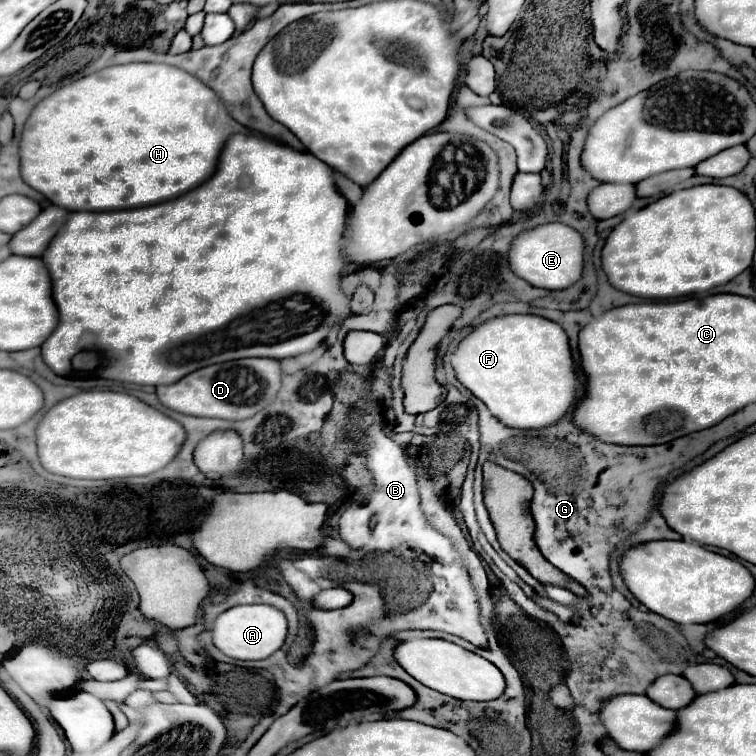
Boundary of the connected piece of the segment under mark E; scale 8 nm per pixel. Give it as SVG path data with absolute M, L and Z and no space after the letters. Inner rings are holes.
M545 223L533 227L531 231L523 231L523 235L517 235L515 243L511 243L511 253L507 261L511 263L515 275L527 279L527 283L553 291L553 289L565 289L581 279L583 249L585 249L583 237L573 227L563 223Z

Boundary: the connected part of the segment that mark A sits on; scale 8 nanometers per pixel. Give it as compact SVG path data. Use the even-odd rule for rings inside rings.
M237 605L217 615L211 627L213 645L231 659L267 659L273 655L287 637L285 615L271 605Z

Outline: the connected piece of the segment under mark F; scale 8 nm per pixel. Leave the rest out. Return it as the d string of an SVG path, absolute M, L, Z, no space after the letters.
M499 315L477 325L451 355L455 377L507 427L535 429L559 421L575 399L575 373L569 339L561 325L539 315Z

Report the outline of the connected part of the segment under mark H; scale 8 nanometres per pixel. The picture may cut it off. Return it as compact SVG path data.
M165 63L113 65L59 87L31 111L21 143L21 177L67 211L153 205L207 181L229 135L243 127L197 77Z

